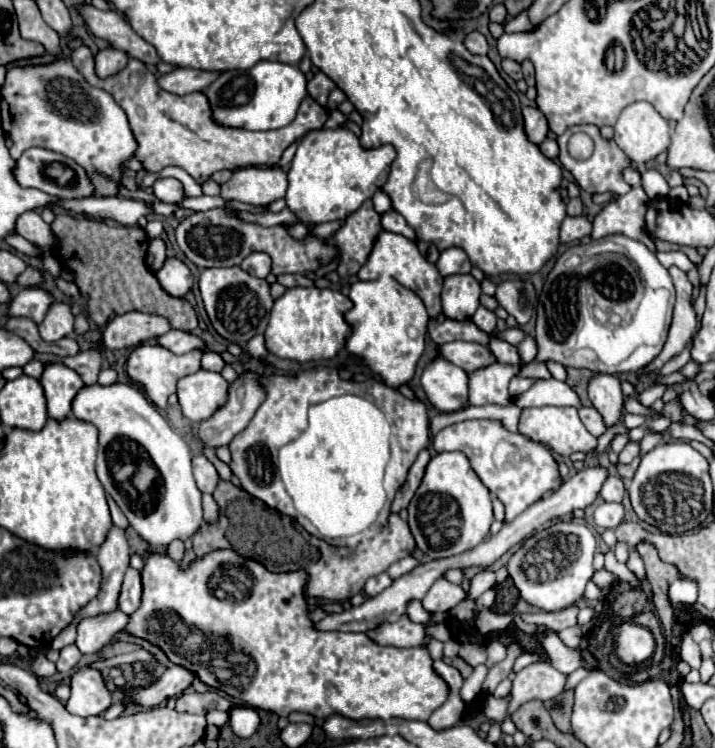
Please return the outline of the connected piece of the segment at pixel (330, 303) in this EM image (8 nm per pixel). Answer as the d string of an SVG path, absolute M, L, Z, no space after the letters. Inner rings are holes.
M291 287L273 305L265 331L265 345L269 353L299 363L333 359L345 347L345 341L351 335L351 327L345 321L345 313L351 307L351 299L339 291L319 287Z

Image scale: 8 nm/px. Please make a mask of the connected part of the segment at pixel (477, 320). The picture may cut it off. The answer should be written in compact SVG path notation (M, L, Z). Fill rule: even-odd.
M483 305L475 311L475 315L471 317L471 321L473 321L479 329L483 329L483 331L487 331L487 333L495 333L497 315L495 315L493 311L489 311L487 307L483 307Z

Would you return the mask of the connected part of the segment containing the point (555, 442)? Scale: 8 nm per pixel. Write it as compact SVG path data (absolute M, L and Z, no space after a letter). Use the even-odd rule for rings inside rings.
M535 407L535 409L523 409L523 415L519 419L519 433L525 437L547 445L561 457L569 457L575 451L593 451L597 447L597 437L593 437L585 425L579 419L579 413L575 407Z

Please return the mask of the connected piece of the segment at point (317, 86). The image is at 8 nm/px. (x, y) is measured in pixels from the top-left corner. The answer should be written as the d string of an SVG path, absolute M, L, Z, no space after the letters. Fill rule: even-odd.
M321 71L307 83L309 95L315 97L315 101L319 101L319 105L323 105L323 107L327 107L327 99L329 99L329 93L333 87L335 87L335 83Z

